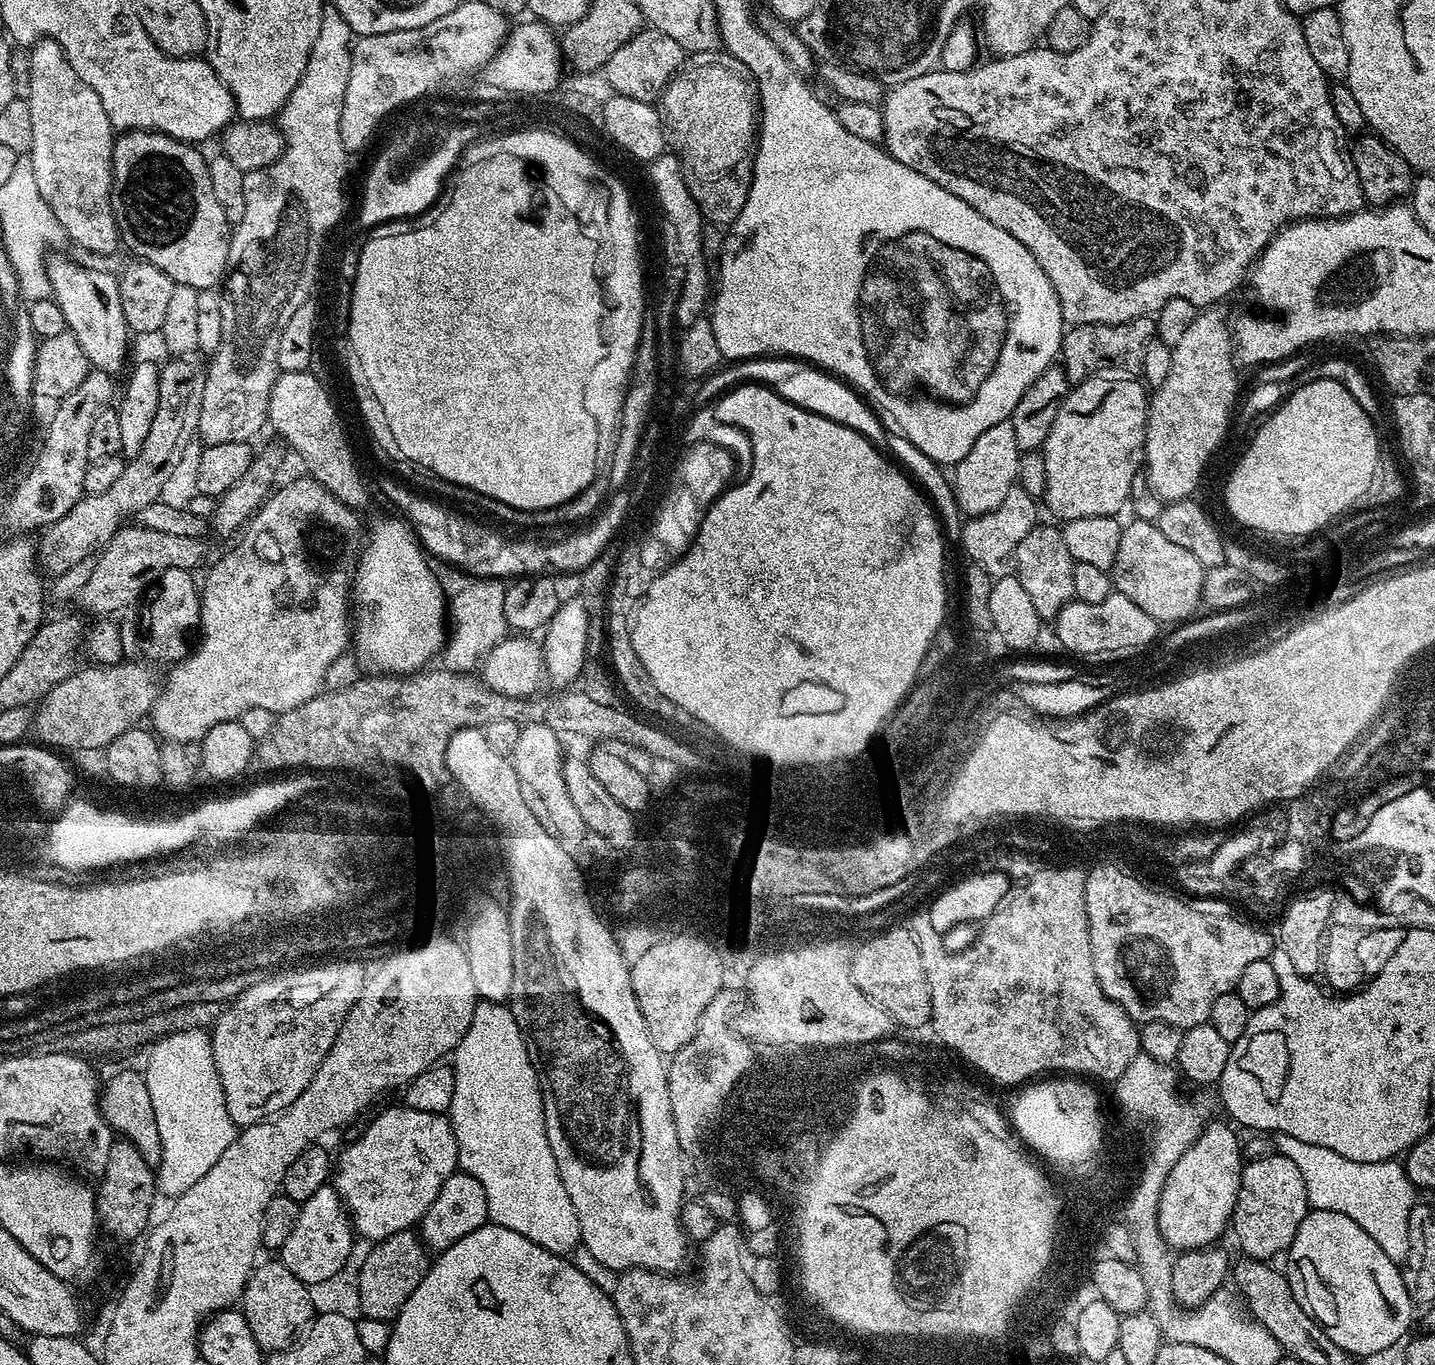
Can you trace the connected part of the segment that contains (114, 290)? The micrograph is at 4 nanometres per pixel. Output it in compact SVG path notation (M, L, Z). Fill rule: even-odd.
M60 256L53 260L51 257L46 267L51 299L58 302L66 318L66 329L74 338L78 338L78 346L82 346L82 354L86 354L89 365L97 372L123 373L129 363L130 333L126 318L122 314L119 279L100 268L87 268L84 264L63 260Z

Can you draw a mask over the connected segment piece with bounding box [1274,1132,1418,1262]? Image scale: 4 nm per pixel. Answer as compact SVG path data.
M1281 1132L1275 1133L1274 1139L1277 1153L1290 1158L1290 1162L1302 1170L1306 1198L1313 1209L1334 1210L1338 1214L1346 1214L1346 1218L1354 1218L1354 1222L1358 1222L1358 1226L1362 1226L1362 1230L1366 1230L1366 1234L1382 1246L1386 1258L1397 1262L1407 1258L1410 1250L1410 1214L1418 1197L1404 1172L1403 1163L1395 1159L1354 1162L1342 1158L1342 1154L1334 1154L1334 1150L1326 1150L1326 1146L1314 1146Z

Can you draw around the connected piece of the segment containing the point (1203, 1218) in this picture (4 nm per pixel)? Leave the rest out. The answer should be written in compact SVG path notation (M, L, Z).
M1205 1123L1193 1139L1197 1140L1193 1144L1191 1141L1180 1153L1178 1162L1174 1162L1162 1186L1156 1225L1169 1249L1187 1250L1215 1245L1224 1228L1226 1232L1229 1227L1245 1161L1242 1159L1241 1137L1236 1137L1237 1129L1228 1124Z

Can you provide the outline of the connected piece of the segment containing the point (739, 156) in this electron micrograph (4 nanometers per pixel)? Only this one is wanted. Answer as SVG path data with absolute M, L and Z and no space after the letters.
M694 52L680 65L662 97L662 119L667 143L680 157L680 165L694 202L709 224L731 226L746 206L752 185L752 165L758 147L758 93L752 71L728 52Z

